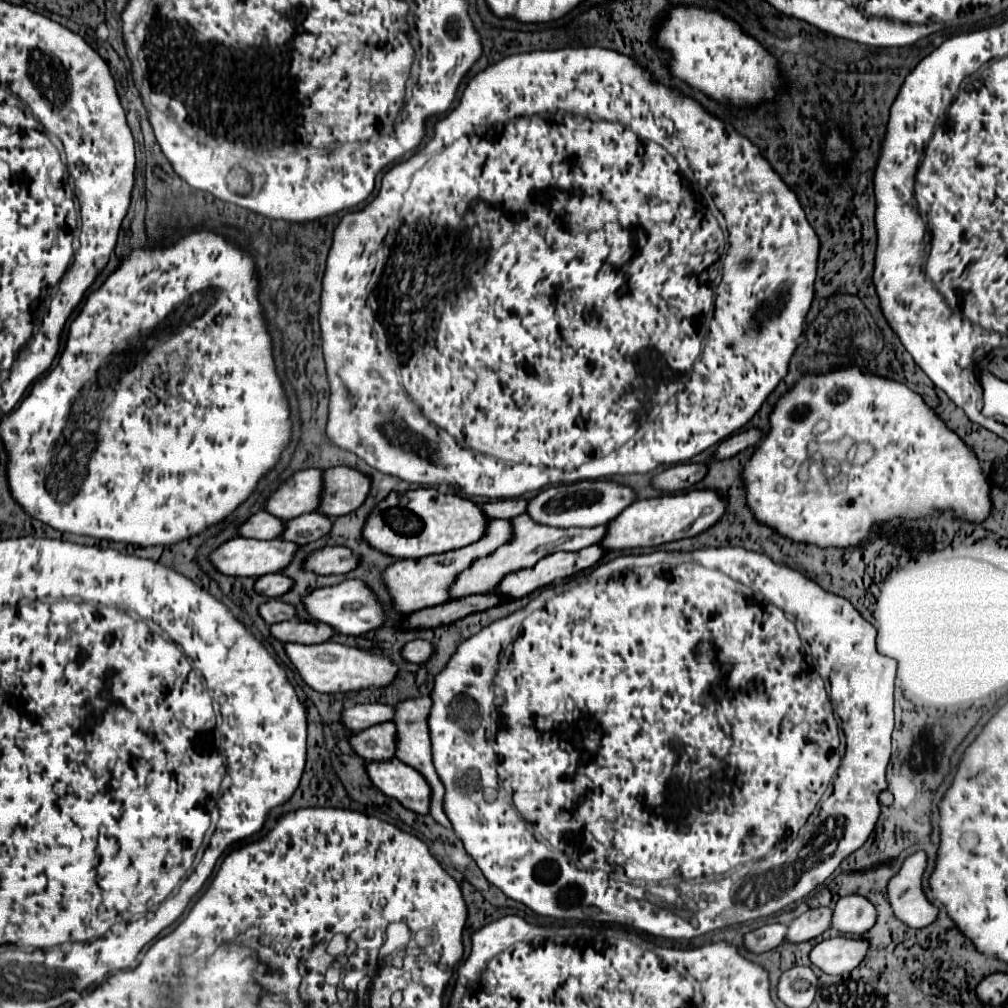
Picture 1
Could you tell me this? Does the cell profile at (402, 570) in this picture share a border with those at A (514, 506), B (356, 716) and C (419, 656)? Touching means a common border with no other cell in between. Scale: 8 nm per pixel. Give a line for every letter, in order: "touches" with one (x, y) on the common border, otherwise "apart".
A: touches (500, 518)
B: apart
C: apart

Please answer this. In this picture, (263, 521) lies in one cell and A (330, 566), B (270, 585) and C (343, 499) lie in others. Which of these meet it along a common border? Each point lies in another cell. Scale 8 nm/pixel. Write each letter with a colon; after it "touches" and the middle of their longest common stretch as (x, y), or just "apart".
A: apart
B: apart
C: apart

